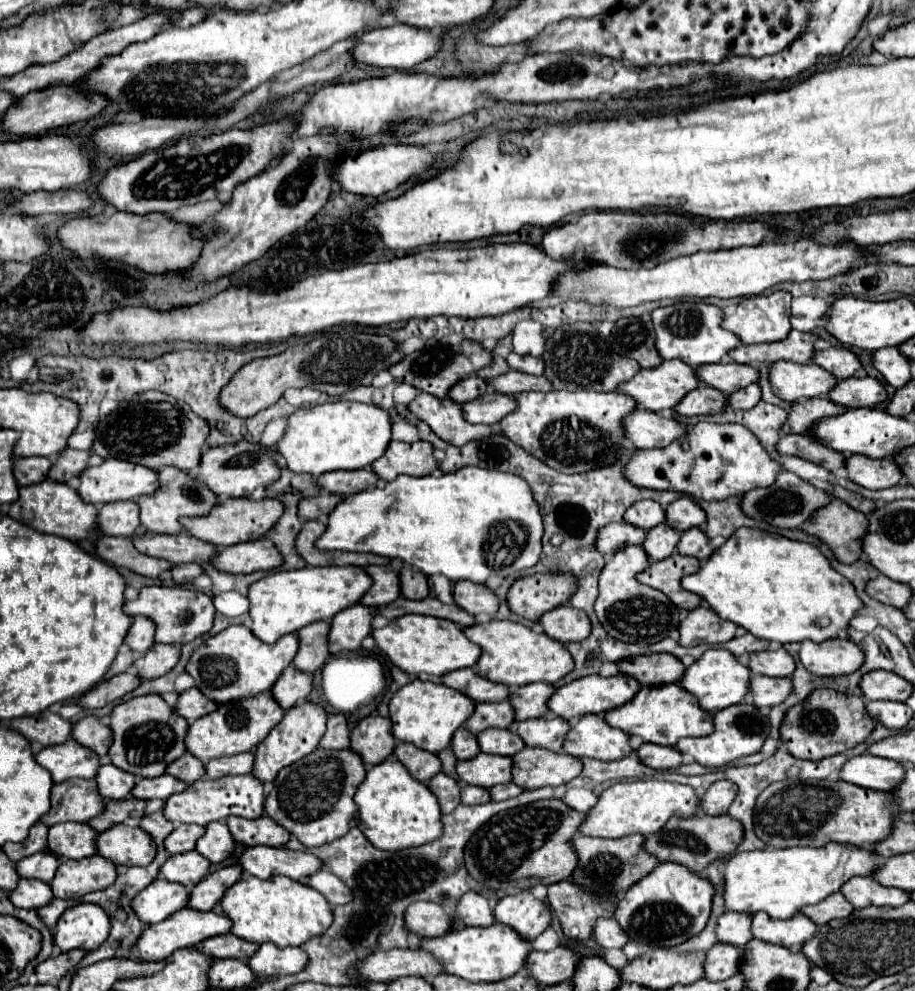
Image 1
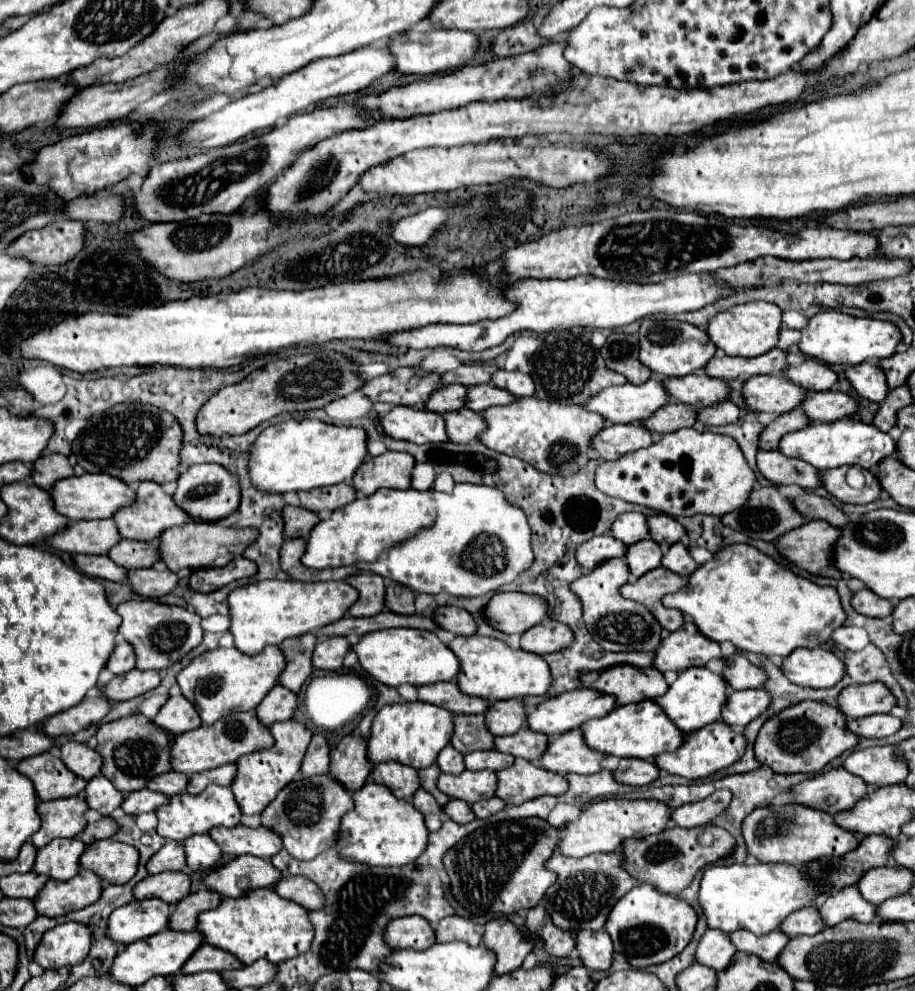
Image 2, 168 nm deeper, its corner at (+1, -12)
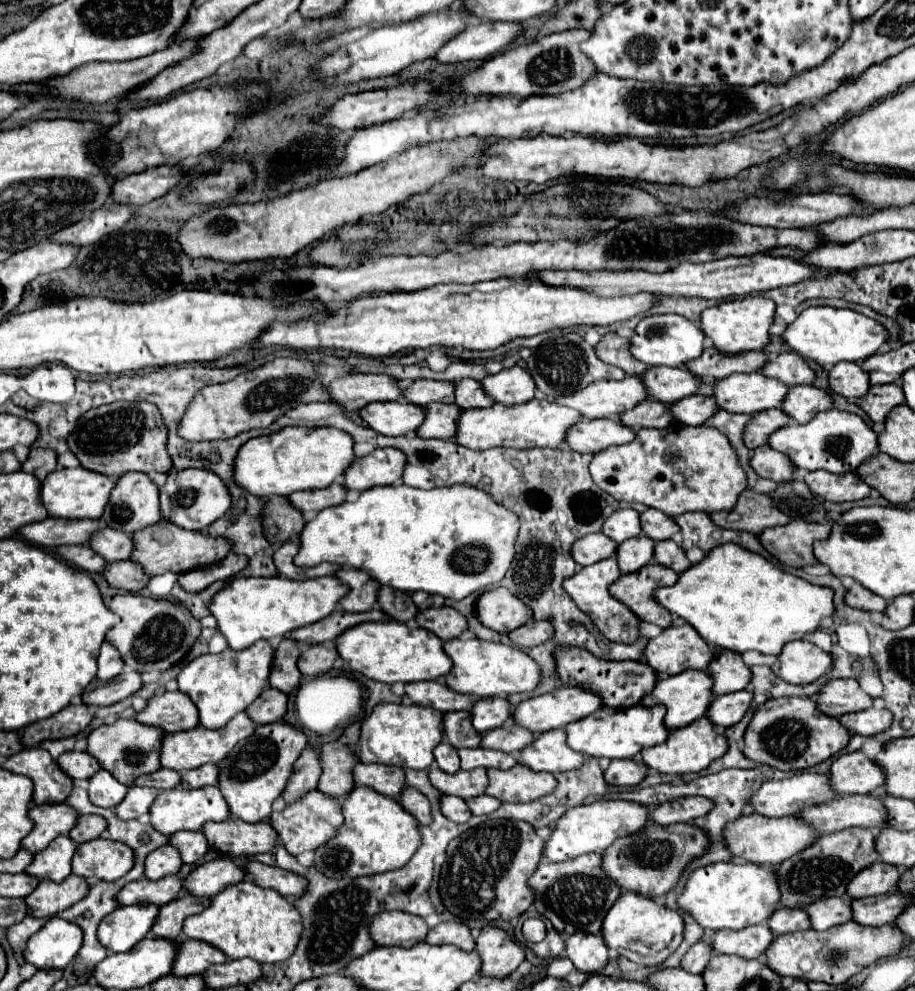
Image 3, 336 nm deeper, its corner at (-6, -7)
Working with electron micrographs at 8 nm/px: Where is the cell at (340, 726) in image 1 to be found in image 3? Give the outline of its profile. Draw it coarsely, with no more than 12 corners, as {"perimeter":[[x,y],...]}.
{"perimeter":[[306,747],[294,763],[284,803],[292,805],[316,789],[320,761]]}

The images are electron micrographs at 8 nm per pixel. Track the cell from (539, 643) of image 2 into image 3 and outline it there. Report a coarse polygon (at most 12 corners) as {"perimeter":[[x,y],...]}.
{"perimeter":[[528,621],[508,633],[522,649],[552,637],[548,621]]}

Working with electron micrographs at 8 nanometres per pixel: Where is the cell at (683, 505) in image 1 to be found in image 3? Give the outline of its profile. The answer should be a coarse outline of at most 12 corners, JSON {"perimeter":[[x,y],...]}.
{"perimeter":[[656,509],[640,515],[644,535],[652,541],[678,533],[674,519]]}

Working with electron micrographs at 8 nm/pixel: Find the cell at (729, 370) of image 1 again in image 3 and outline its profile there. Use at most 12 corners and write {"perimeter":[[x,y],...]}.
{"perimeter":[[650,367],[640,381],[668,405],[694,395],[698,379],[684,367]]}

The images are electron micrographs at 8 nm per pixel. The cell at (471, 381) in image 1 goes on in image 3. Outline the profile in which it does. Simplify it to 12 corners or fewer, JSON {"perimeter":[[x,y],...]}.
{"perimeter":[[418,379],[402,389],[408,403],[454,403],[448,381]]}

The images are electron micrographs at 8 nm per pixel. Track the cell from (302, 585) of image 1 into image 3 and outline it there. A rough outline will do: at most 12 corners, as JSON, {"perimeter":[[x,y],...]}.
{"perimeter":[[234,577],[208,611],[234,651],[334,611],[338,577]]}

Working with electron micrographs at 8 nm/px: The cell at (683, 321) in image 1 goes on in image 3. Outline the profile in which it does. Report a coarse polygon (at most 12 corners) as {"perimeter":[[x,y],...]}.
{"perimeter":[[680,315],[644,317],[630,353],[646,365],[682,367],[704,333]]}

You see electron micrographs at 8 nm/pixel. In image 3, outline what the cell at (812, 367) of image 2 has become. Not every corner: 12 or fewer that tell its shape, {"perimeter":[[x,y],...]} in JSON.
{"perimeter":[[796,353],[766,359],[760,371],[788,387],[814,381],[814,371]]}

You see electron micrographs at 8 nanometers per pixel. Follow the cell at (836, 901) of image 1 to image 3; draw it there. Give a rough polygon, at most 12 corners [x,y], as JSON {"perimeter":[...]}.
{"perimeter":[[780,907],[766,925],[774,935],[806,931],[804,909]]}

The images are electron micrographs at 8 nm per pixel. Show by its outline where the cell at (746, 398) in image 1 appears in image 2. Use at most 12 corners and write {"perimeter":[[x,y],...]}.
{"perimeter":[[733,402],[703,408],[699,420],[709,426],[735,424],[741,408]]}

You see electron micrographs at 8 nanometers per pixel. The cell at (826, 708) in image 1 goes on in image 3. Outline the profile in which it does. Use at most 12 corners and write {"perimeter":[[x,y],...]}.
{"perimeter":[[802,697],[756,707],[744,755],[780,771],[816,765],[850,741]]}

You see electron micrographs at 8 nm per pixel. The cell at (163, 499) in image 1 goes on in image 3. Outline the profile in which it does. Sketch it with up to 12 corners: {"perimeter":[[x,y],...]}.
{"perimeter":[[146,473],[116,479],[102,521],[130,535],[158,523],[158,487]]}

